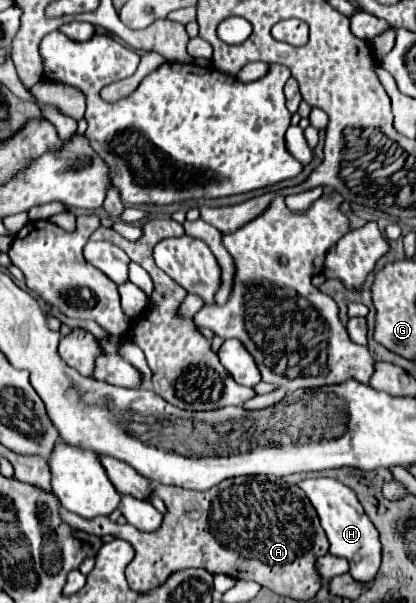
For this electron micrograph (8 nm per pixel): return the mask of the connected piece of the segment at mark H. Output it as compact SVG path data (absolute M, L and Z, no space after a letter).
M305 478L299 482L299 488L305 492L305 496L319 514L321 526L331 542L329 552L333 556L343 556L349 560L351 564L349 574L353 576L353 580L369 584L375 578L381 564L381 542L377 530L373 528L363 506L359 504L355 492L333 478Z

